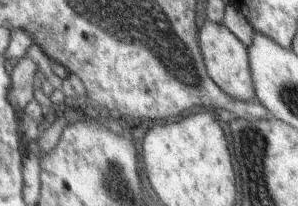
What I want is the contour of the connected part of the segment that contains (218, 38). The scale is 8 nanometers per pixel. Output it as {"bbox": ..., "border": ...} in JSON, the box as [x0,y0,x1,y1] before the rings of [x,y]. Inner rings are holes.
{"bbox":[199,19,255,101],"border":[[[207,19],[202,24],[199,41],[209,78],[217,83],[221,90],[225,90],[225,94],[233,95],[233,98],[242,101],[253,100],[255,88],[252,86],[251,64],[247,60],[247,48],[244,44],[241,44],[222,23],[214,23]]]}

